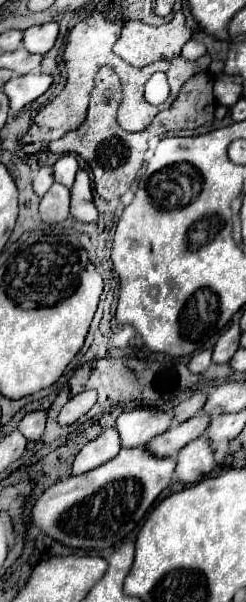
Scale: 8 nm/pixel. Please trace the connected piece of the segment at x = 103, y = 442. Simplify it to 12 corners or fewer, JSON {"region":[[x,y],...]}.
{"region":[[106,429],[76,455],[72,475],[116,457],[118,431]]}

